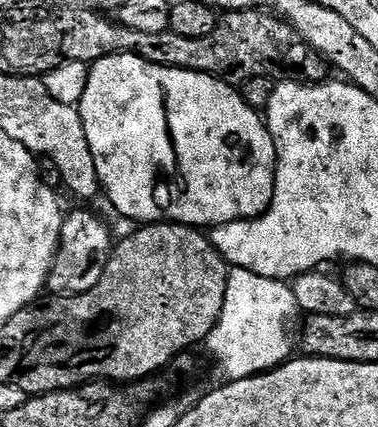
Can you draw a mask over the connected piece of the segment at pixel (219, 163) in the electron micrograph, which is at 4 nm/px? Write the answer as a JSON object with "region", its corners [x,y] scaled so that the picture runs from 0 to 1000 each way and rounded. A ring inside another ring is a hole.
{"region":[[[286,129],[259,138],[235,162],[230,208],[209,244],[220,311],[230,311],[230,340],[241,340],[241,368],[251,368],[251,405],[262,405],[267,447],[288,475],[331,513],[354,513],[354,525],[481,522],[524,536],[587,532],[593,522],[630,522],[635,513],[680,513],[701,501],[728,452],[733,412],[733,351],[704,281],[648,244],[635,211],[619,208],[587,185],[540,176],[524,166],[487,166],[471,157],[434,157],[370,138],[362,129]]]}

